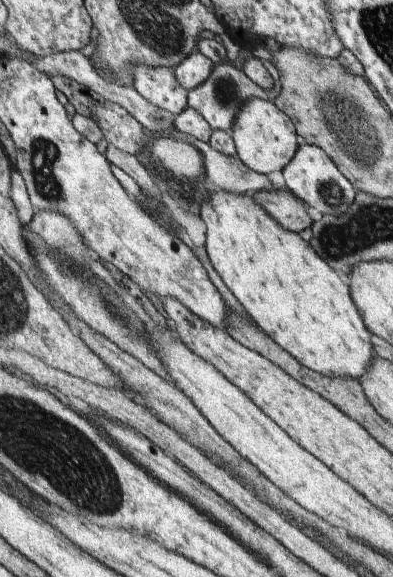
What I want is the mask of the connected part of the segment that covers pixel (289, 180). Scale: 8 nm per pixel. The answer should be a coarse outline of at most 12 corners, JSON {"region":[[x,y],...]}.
{"region":[[301,142],[282,173],[290,193],[340,217],[354,185],[318,146]]}

